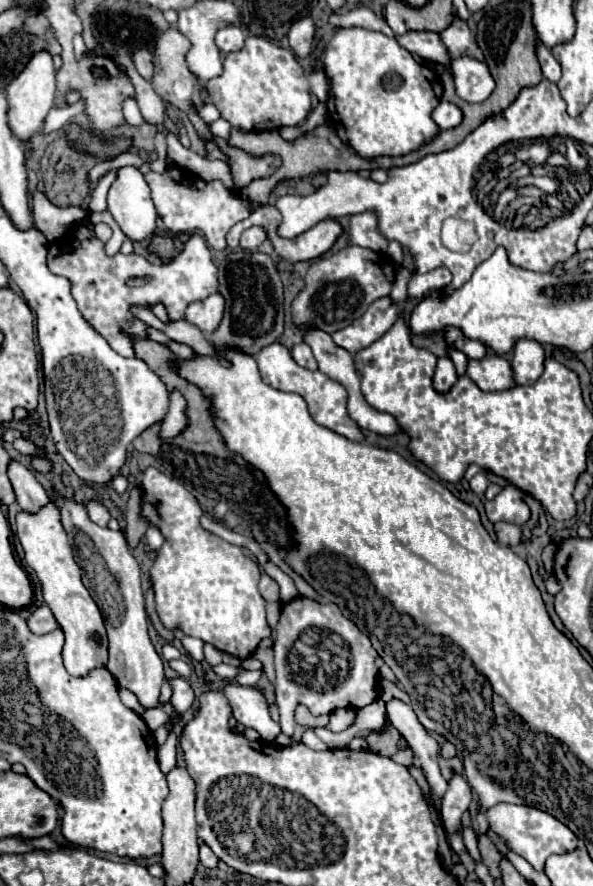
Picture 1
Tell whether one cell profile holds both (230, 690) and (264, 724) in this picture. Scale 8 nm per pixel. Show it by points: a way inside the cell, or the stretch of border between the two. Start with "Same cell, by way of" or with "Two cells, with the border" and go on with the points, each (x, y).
Same cell, by way of (248, 708)

